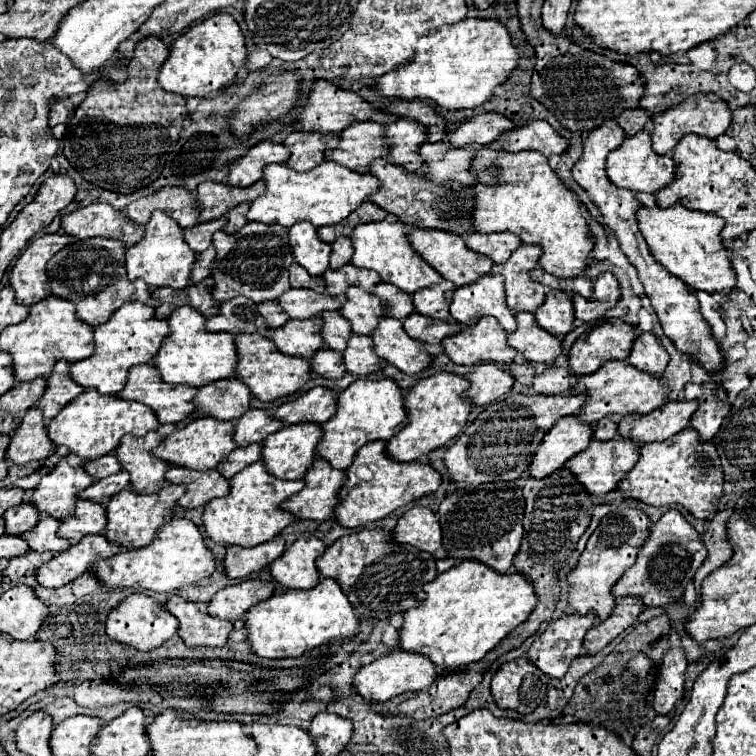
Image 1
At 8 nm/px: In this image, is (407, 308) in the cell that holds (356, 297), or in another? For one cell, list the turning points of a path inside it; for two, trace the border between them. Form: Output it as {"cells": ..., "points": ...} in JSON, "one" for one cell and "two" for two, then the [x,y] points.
{"cells":"two","points":[[371,290],[371,293],[373,293],[373,295],[376,295],[385,304],[387,315]]}

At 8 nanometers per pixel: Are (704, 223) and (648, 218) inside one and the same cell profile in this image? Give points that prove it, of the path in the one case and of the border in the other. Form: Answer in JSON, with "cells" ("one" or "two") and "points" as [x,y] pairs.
{"cells":"one","points":[[678,218]]}

